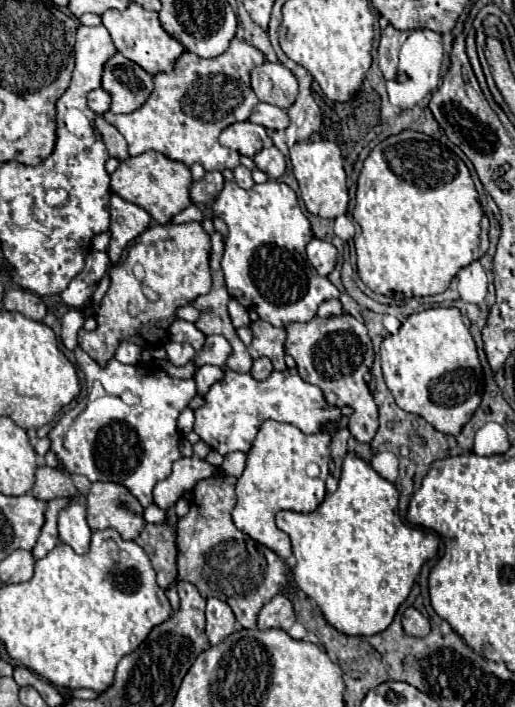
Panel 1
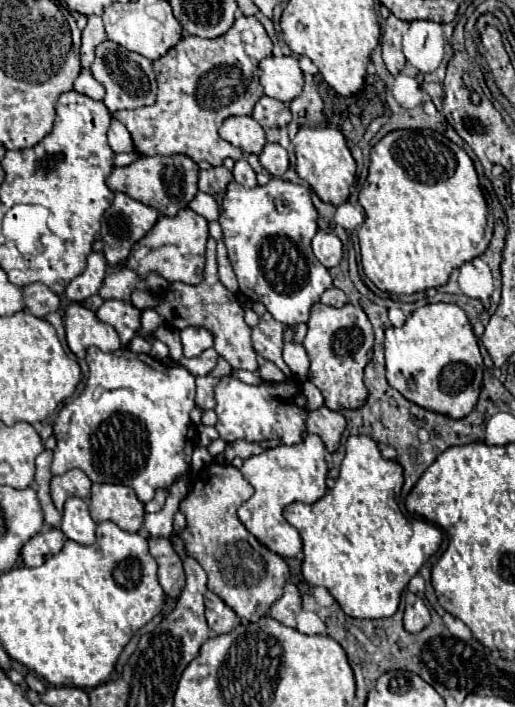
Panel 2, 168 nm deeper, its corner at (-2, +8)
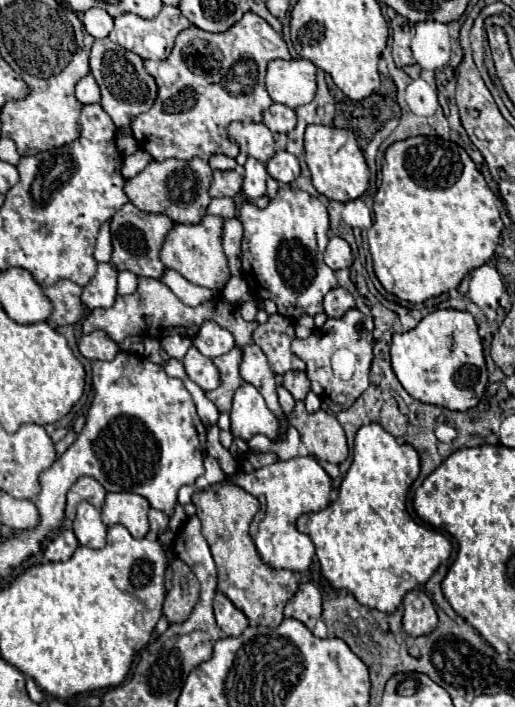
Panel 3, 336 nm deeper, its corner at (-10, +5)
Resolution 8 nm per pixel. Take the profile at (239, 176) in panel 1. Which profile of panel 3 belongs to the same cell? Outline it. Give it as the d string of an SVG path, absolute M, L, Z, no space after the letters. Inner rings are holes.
M247 158L243 168L245 168L245 174L243 174L243 192L245 192L245 196L249 200L261 198L265 194L265 182L267 182L265 166L255 158Z

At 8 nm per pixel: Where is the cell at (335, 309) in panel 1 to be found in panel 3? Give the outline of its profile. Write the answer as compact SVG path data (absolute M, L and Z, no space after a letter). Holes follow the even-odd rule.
M333 288L325 296L325 314L329 318L341 318L351 308L355 308L355 300L345 288Z

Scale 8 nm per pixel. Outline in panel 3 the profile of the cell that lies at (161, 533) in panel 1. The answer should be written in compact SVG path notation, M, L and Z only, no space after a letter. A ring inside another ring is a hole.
M179 558L171 562L171 570L173 570L171 578L173 588L167 592L163 616L169 620L169 624L179 624L189 618L199 600L199 580L191 572L191 568Z

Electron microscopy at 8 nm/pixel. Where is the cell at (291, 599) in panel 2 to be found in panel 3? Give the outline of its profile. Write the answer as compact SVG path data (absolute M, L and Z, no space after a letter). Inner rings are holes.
M307 582L307 584L299 584L299 590L287 602L285 616L299 620L309 630L313 630L315 622L321 618L321 610L323 610L321 590L317 586L313 586L311 582Z

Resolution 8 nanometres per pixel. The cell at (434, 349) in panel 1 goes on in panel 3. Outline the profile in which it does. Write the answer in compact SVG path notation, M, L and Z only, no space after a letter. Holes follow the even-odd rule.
M435 310L427 314L413 330L393 334L391 364L403 388L415 400L425 404L463 412L473 408L485 392L487 368L483 346L477 334L477 324L469 312Z

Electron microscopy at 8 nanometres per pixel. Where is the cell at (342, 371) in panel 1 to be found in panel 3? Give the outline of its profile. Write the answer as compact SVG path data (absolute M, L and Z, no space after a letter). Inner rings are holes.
M349 310L343 318L327 318L311 336L291 344L291 352L307 364L311 390L329 406L331 412L347 410L369 388L369 368L373 360L373 318L359 310Z

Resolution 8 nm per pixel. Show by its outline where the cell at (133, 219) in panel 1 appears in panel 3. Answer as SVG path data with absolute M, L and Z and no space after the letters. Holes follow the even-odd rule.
M127 202L111 222L111 236L113 236L113 256L111 264L115 270L129 270L137 276L147 278L161 278L165 272L163 262L159 260L159 252L163 248L163 240L167 232L173 228L173 222L165 214L149 214L135 208L131 202Z

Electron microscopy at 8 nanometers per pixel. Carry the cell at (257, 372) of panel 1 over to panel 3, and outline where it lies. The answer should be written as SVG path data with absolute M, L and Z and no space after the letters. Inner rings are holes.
M287 372L283 376L283 386L293 394L295 400L305 400L309 388L309 380L305 372Z

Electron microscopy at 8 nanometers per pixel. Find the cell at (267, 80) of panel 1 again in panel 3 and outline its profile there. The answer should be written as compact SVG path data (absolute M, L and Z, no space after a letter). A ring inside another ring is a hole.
M273 60L267 68L267 92L273 102L297 108L309 104L315 96L315 64L299 60Z

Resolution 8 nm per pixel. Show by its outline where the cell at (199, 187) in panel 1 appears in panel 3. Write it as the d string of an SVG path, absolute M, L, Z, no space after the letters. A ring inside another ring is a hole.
M215 170L209 194L211 194L211 198L235 196L241 190L241 182L243 182L243 178L241 178L241 174L237 170L227 170L227 172Z

